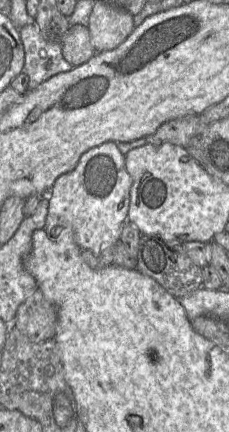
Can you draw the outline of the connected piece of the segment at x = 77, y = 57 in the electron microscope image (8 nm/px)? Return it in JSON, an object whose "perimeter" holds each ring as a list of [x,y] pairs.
{"perimeter":[[[70,26],[62,40],[62,54],[74,67],[86,63],[96,54],[87,26]]]}

